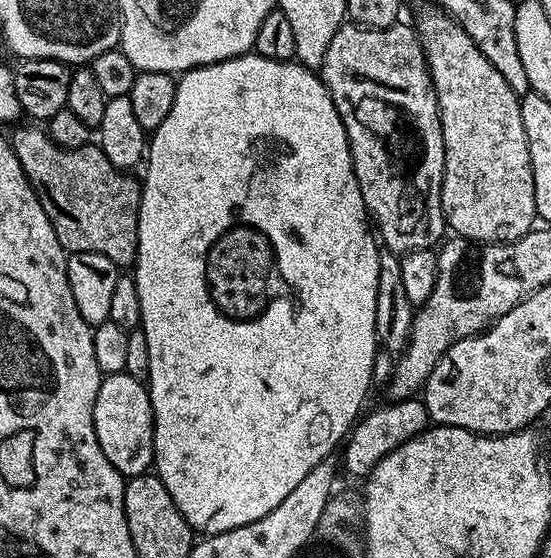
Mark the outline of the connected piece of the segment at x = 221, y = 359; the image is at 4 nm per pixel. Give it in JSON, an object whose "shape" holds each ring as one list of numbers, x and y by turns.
{"shape":[[257,52,242,53,228,61,218,61,212,65,199,65,196,69,189,69,178,78,175,87,173,107,169,107,169,115,161,127,157,127,150,134,149,148,145,154,145,170,147,174,141,177,141,192,139,195,139,246,133,266,133,276,137,287,137,299,141,299,141,330,145,335,145,344,149,351,149,392,151,406,155,416,155,459,153,469,165,483,165,491,177,503,177,511,189,524,192,530,199,535,212,533,224,533,233,531,237,527,245,527,273,511,317,463,332,456,336,451,335,444,342,442,350,434,357,418,360,416,359,408,371,389,371,376,375,373,375,320,377,319,377,275,379,274,380,246,377,244,376,234,373,232,372,222,369,220,367,204,361,195,361,187,357,183,357,175,353,171,353,159,349,139,345,131,345,123,341,123,341,115,337,115,337,107,329,95,323,78,314,69,307,68,306,64,298,60,278,61,277,59,265,59]]}

